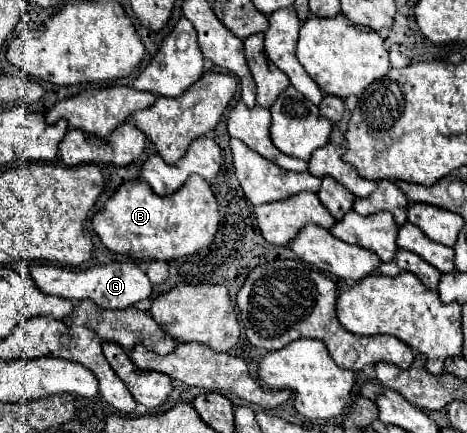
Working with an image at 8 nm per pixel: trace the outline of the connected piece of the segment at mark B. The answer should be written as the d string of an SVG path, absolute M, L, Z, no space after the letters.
M193 175L175 195L159 197L143 179L123 183L93 217L93 229L103 245L129 259L175 261L209 247L219 229L217 199L205 179Z

